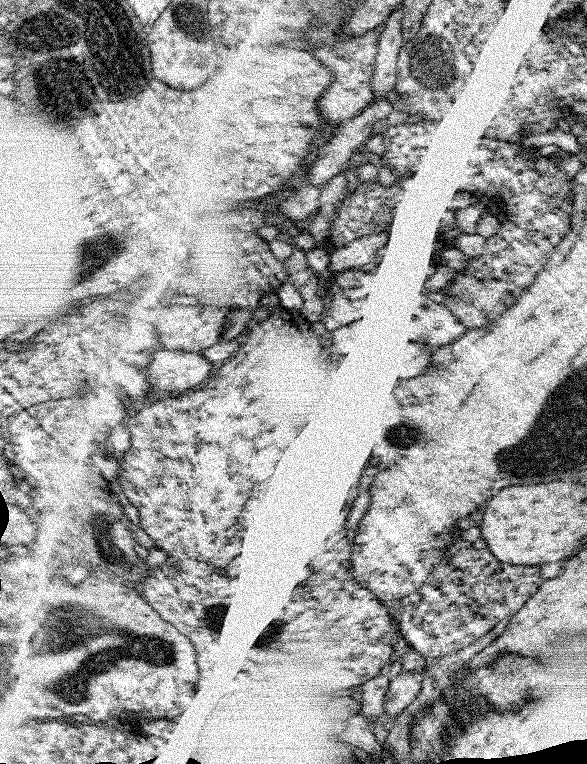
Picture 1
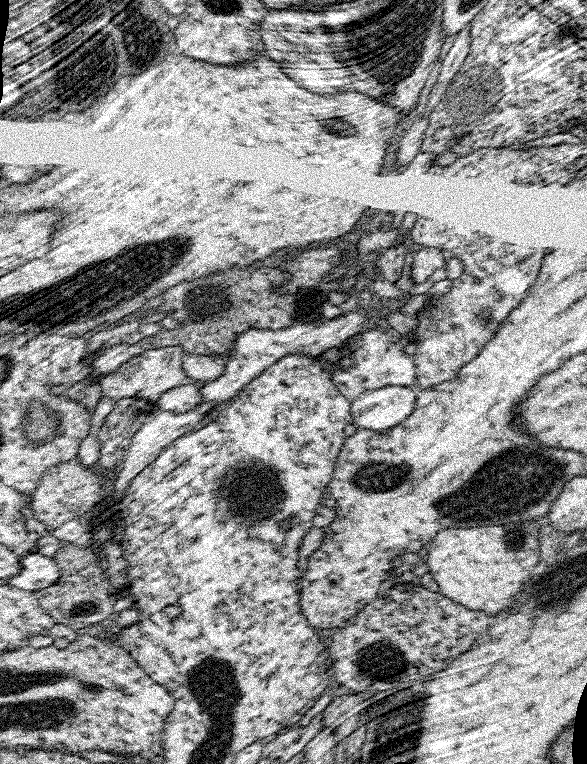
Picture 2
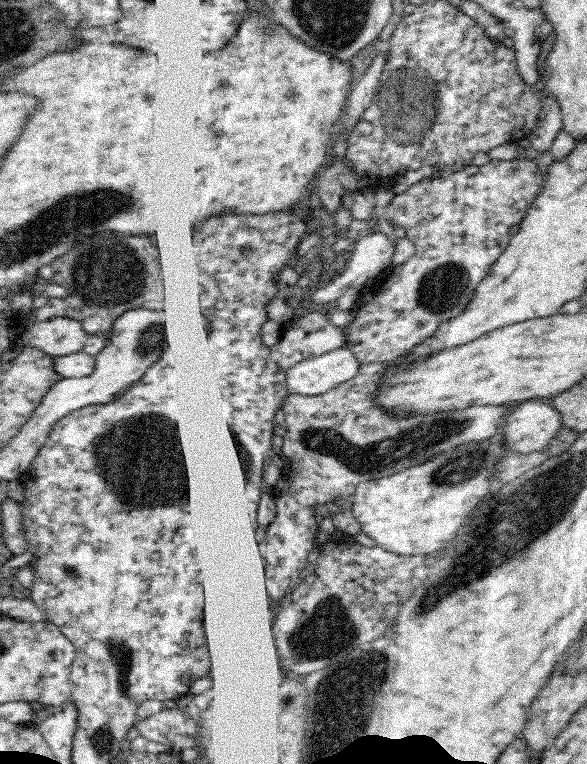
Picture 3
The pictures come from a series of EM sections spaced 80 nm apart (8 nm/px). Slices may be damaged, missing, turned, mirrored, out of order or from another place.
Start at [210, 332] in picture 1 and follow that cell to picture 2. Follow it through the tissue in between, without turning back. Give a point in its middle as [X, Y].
[205, 368]

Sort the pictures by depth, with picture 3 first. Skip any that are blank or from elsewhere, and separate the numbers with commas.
3, 2, 1

